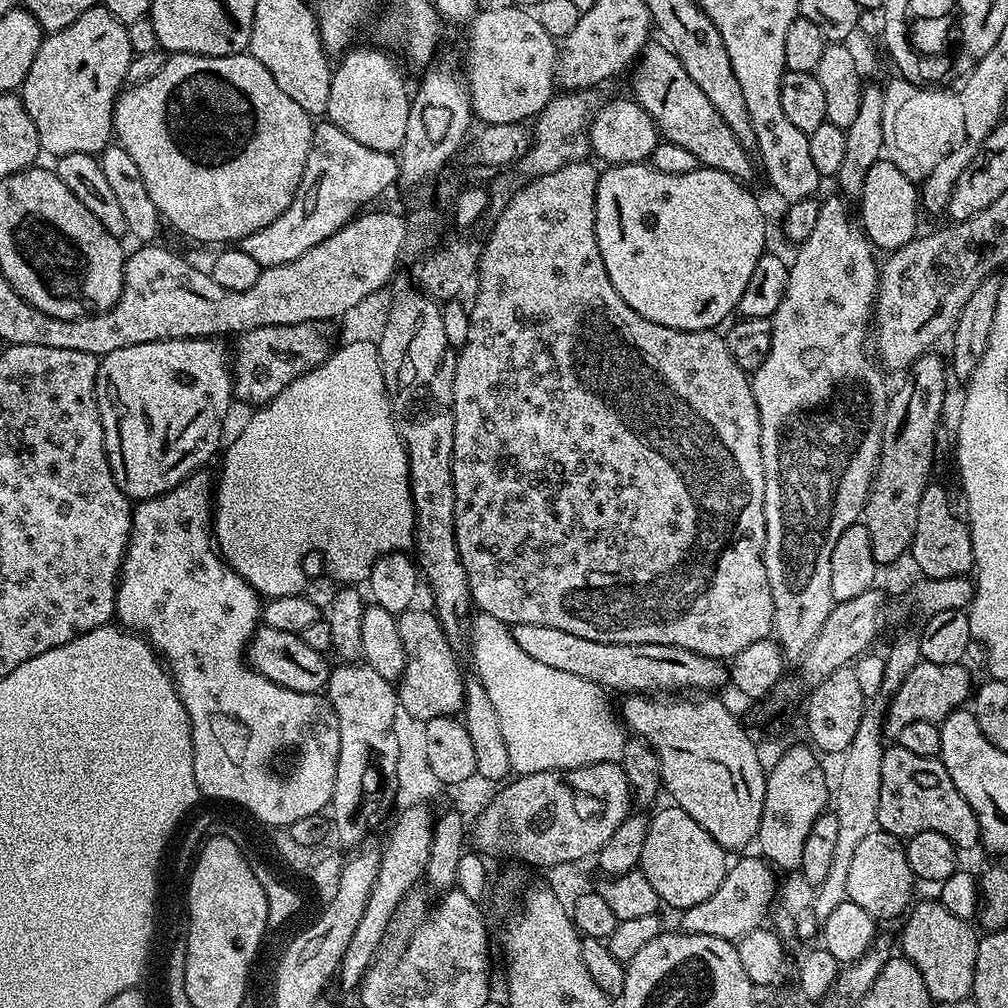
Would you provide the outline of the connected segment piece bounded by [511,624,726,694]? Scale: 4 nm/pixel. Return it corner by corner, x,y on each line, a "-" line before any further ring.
529,624
511,625
514,634
514,642
518,642
518,647
524,651
529,658
534,658
546,666
551,666
553,670
566,670
566,674
578,674
578,678
586,678
590,682
600,685
605,690
620,692
619,694
664,694
669,690
680,690
676,688
692,688
688,690
716,690
720,683
725,683
726,668
719,660
711,660
702,654
694,654
685,648
678,646
662,646
661,644
607,644
606,642
590,642
590,638
578,638
578,634
566,634
566,630
554,630
554,626
530,626

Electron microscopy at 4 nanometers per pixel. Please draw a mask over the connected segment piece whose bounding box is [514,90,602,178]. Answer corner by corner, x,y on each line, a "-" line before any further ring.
568,90
553,95
552,101
535,116
534,139
524,155
515,162
515,170
520,171
524,178
535,178
550,174
567,164
587,161
590,156
588,126
593,113
602,103
602,97
598,93
596,90

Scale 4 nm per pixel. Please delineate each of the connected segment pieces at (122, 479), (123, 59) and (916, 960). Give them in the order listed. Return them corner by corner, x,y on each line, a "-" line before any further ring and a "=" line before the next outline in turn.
201,338
199,340
155,340
142,342
138,346
122,346
122,350
114,350
110,354
99,357
100,365
96,375
96,405
104,431
104,449
108,455
108,465
112,476
118,482
120,489
128,495
133,502
153,500
156,496
174,490
187,476
192,476
205,467
204,463
212,455
219,453
222,448
220,435
224,432
224,415
228,407
234,404
234,376
230,371
230,356
224,353
224,348
219,339
=
103,6
86,10
70,26
45,35
24,79
22,99
47,155
96,156
113,143
112,109
125,87
133,55
128,25
=
932,898
918,904
903,921
904,933
900,936
899,951
905,960
918,968
918,974
922,974
922,982
926,982
926,990
932,995
933,1001
943,1005
969,999
974,982
977,929
969,921
954,918
954,914
950,914
950,910
946,910
939,899

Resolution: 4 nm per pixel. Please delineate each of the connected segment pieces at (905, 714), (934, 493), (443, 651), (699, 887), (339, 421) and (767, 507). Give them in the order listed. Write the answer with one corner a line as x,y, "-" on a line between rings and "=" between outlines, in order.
924,660
914,666
887,702
883,731
889,737
895,738
902,730
902,726
910,726
910,722
915,720
931,724
939,724
941,720
945,720
950,713
969,699
968,672
964,667
963,663
935,664
929,660
=
929,482
926,490
922,490
922,502
918,502
918,526
914,530
910,549
910,557
920,567
919,575
930,580
971,573
976,563
967,523
956,517
948,501
948,492
942,485
940,482
=
413,606
397,615
398,638
402,638
406,650
404,672
398,681
398,704
408,716
413,716
417,722
423,722
439,716
456,716
464,707
465,673
460,673
460,664
456,661
457,649
450,646
448,637
444,635
442,626
438,622
435,611
427,607
=
667,806
655,817
654,815
648,821
648,833
646,834
646,846
642,846
642,858
638,865
639,871
644,873
646,882
654,886
654,894
658,894
661,905
677,910
683,910
690,906
698,906
722,886
722,878
727,874
730,867
730,860
727,860
726,850
716,841
713,836
706,834
686,810
675,806
=
371,339
352,340
349,344
344,344
335,349
332,355
319,364
314,370
310,370
305,376
300,376
294,382
290,382
290,386
286,386
286,390
282,390
282,394
278,394
278,398
274,398
263,406
257,407
256,412
244,424
244,429
237,434
232,440
232,445
225,447
222,452
224,461
220,464
220,480
215,481
214,484
214,515
212,518
212,530
214,533
214,543
221,556
231,566
238,575
240,575
251,588
255,588
261,597
271,598
273,596
298,596
305,591
306,575
304,576
304,559
307,558
311,552
320,552
320,556
324,559
327,575
331,576
333,580
339,582
344,586
360,586
367,581
370,570
374,566
374,562
378,562
378,558
382,558
391,552
402,552
413,547
416,539
416,507
412,505
412,491
410,490
410,478
408,477
408,452
404,448
404,439
398,434
396,429
396,419
392,417
392,404
388,401
388,391
384,385
384,375
382,374
382,366
380,365
380,350
=
843,195
823,197
818,210
818,222
814,226
810,238
795,249
796,261
791,261
788,270
788,285
784,291
782,302
773,316
772,341
770,354
762,362
762,366
751,373
752,393
760,415
760,449
762,450
762,466
766,478
766,494
764,495
764,521
766,522
766,542
764,543
764,565
770,582
770,594
774,602
774,618
772,627
775,639
789,661
799,661
808,651
810,642
822,630
822,622
830,614
833,606
830,590
830,554
834,554
834,542
842,538
842,530
861,519
864,504
868,501
868,492
872,489
872,475
876,473
876,463
880,457
882,446
882,430
890,399
890,387
884,381
885,373
875,359
868,357
870,352
870,325
874,320
876,307
876,285
880,282
878,260
872,257
873,249
868,243
864,229
855,219
848,217
849,201

